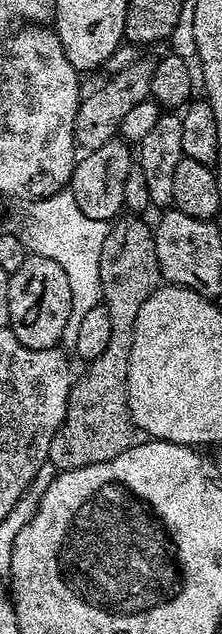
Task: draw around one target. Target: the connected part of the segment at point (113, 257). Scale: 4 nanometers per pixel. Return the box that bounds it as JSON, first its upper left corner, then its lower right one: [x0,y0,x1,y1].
[47,216,161,470]

